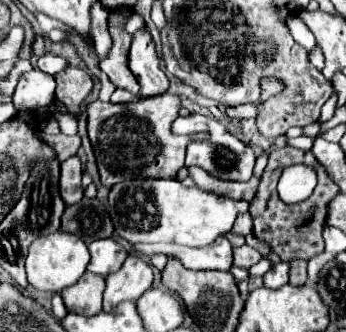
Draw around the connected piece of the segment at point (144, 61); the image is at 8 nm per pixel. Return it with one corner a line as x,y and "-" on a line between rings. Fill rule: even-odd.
146,27
132,35
132,45
128,53
128,67
140,83
140,95
158,95
168,91
168,77
160,69
160,57
156,53
156,43

